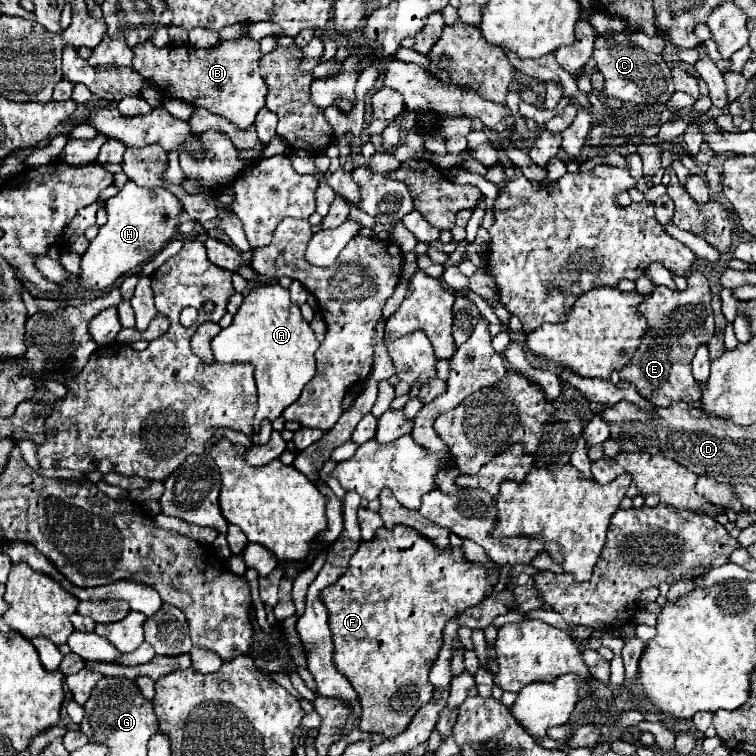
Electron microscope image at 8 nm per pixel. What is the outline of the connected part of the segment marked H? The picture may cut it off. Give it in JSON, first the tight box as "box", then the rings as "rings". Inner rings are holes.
{"box":[75,180,183,291],"rings":[[[129,180],[121,189],[121,193],[117,193],[115,197],[105,201],[105,209],[109,215],[109,221],[99,227],[99,235],[89,243],[87,251],[81,257],[81,275],[75,279],[75,285],[83,291],[105,291],[111,285],[115,285],[123,275],[127,275],[129,271],[137,271],[141,265],[145,265],[149,261],[149,257],[153,257],[155,253],[159,253],[173,237],[173,233],[177,231],[179,225],[179,215],[183,213],[179,199],[169,193],[167,189],[158,187],[157,189],[149,189],[140,187]]]}

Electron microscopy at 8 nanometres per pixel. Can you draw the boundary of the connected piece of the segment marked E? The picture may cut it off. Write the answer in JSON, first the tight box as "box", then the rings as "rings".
{"box":[625,269,715,407],"rings":[[[697,269],[691,271],[683,291],[657,285],[645,295],[643,305],[637,305],[637,311],[647,319],[647,333],[635,357],[625,365],[625,381],[633,383],[639,393],[657,407],[669,407],[677,401],[697,403],[701,391],[691,373],[691,359],[697,347],[707,343],[715,333],[707,277]]]}

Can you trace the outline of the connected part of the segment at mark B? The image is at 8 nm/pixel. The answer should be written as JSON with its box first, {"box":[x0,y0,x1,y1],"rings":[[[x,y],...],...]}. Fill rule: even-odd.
{"box":[133,37,267,129],"rings":[[[239,37],[233,41],[219,41],[211,49],[193,49],[167,45],[157,49],[151,41],[133,47],[133,69],[153,83],[161,95],[181,99],[193,107],[209,109],[215,115],[225,117],[239,129],[249,129],[255,115],[265,105],[267,85],[259,75],[259,43],[251,37]]]}

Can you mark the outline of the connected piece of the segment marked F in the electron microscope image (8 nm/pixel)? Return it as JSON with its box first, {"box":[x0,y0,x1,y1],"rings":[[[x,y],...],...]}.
{"box":[321,525,497,739],"rings":[[[397,525],[395,529],[381,527],[371,541],[361,541],[347,571],[337,579],[337,583],[321,591],[321,601],[329,611],[329,625],[335,643],[333,663],[359,695],[363,709],[359,719],[361,731],[377,733],[387,739],[397,737],[407,729],[415,713],[433,701],[435,689],[429,683],[429,669],[439,655],[445,623],[485,599],[495,583],[497,573],[467,561],[459,547],[437,551],[423,535],[405,525]]]}

